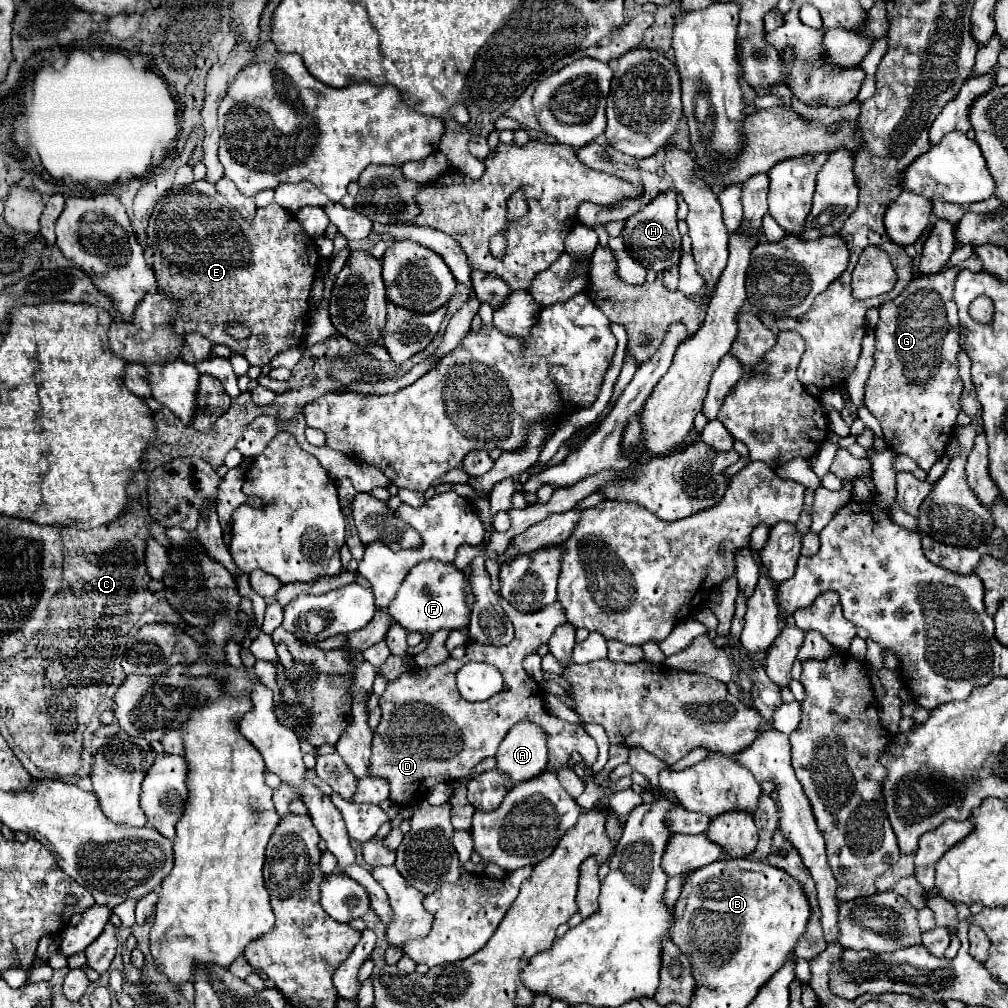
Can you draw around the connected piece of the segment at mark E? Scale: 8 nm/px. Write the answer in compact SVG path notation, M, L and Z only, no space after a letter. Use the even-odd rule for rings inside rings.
M200 180L194 182L194 188L170 190L158 200L148 220L146 234L146 244L152 248L152 268L160 290L182 300L180 314L184 318L176 320L176 332L198 332L212 344L224 344L232 352L242 354L250 366L260 368L266 366L276 354L302 344L310 312L308 292L312 288L320 256L316 252L314 238L308 236L306 240L306 232L288 210L272 202L266 208L257 208L256 218L248 222L238 210L226 206L224 196L212 182ZM234 324L244 324L250 328L250 336L244 340L230 336L226 330Z

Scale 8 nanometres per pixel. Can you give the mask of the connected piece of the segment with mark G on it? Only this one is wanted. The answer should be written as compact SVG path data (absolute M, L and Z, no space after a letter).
M960 268L914 276L900 296L880 306L880 320L874 330L876 364L864 392L864 404L878 418L888 447L909 456L924 470L942 458L960 412L958 308L952 300L956 270Z

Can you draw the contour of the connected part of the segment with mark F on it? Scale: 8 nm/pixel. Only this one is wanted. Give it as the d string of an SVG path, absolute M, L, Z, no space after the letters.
M426 560L416 564L416 568L408 572L388 612L398 624L402 624L406 630L412 632L434 634L436 630L448 630L448 632L464 630L470 618L466 602L466 586L468 586L468 576L462 570L458 570L452 562Z

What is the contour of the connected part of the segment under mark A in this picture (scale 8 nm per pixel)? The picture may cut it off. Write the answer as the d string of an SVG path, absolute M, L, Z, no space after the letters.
M520 720L510 728L496 752L498 770L510 776L510 786L530 780L546 770L546 738L548 734L530 720Z

